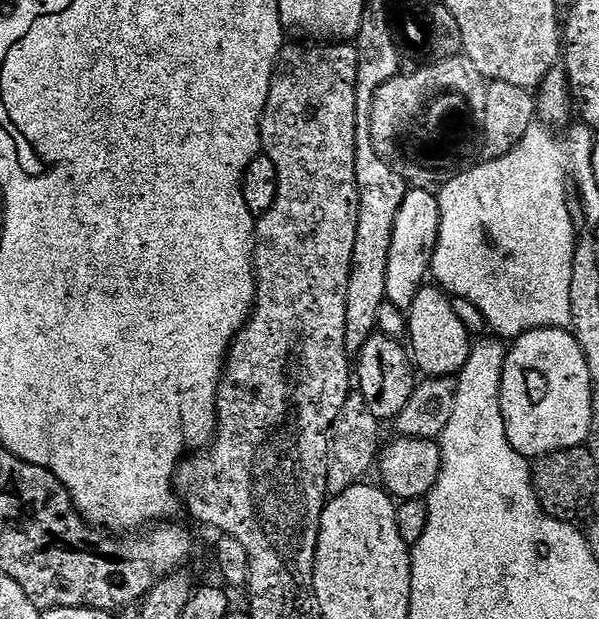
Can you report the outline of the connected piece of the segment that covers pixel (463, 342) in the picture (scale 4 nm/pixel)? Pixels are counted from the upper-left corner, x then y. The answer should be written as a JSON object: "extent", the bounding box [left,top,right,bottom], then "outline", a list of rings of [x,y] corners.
{"extent":[406,285,474,378],"outline":[[[425,285],[414,296],[412,307],[406,311],[406,315],[407,337],[412,338],[410,354],[417,371],[430,378],[459,375],[466,360],[470,360],[474,338],[462,324],[462,320],[458,320],[458,312],[454,312],[452,307],[452,298],[435,285]]]}

